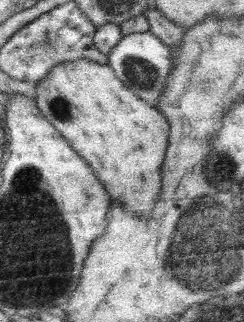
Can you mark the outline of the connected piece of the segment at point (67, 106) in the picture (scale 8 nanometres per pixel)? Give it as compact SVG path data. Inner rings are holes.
M88 58L56 65L50 77L34 85L41 113L92 165L99 180L108 185L108 193L118 193L114 201L149 218L160 191L160 163L168 139L167 118L128 89L112 66Z

